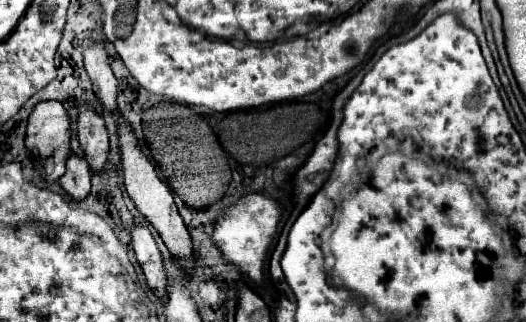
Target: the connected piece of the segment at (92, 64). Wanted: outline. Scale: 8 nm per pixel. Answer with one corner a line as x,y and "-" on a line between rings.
93,44
85,48
85,70
93,82
93,92
101,106
113,114
117,110
117,80
107,64
107,52
103,44

